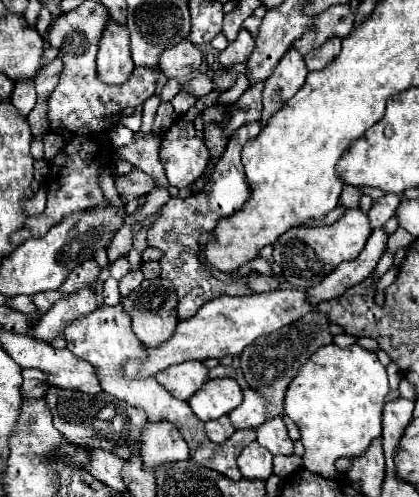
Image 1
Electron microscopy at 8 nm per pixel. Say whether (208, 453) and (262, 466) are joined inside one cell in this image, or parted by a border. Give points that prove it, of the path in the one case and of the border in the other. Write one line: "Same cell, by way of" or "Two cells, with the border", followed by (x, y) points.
Two cells, with the border (242, 478), (237, 464), (238, 457), (245, 446), (257, 441)

